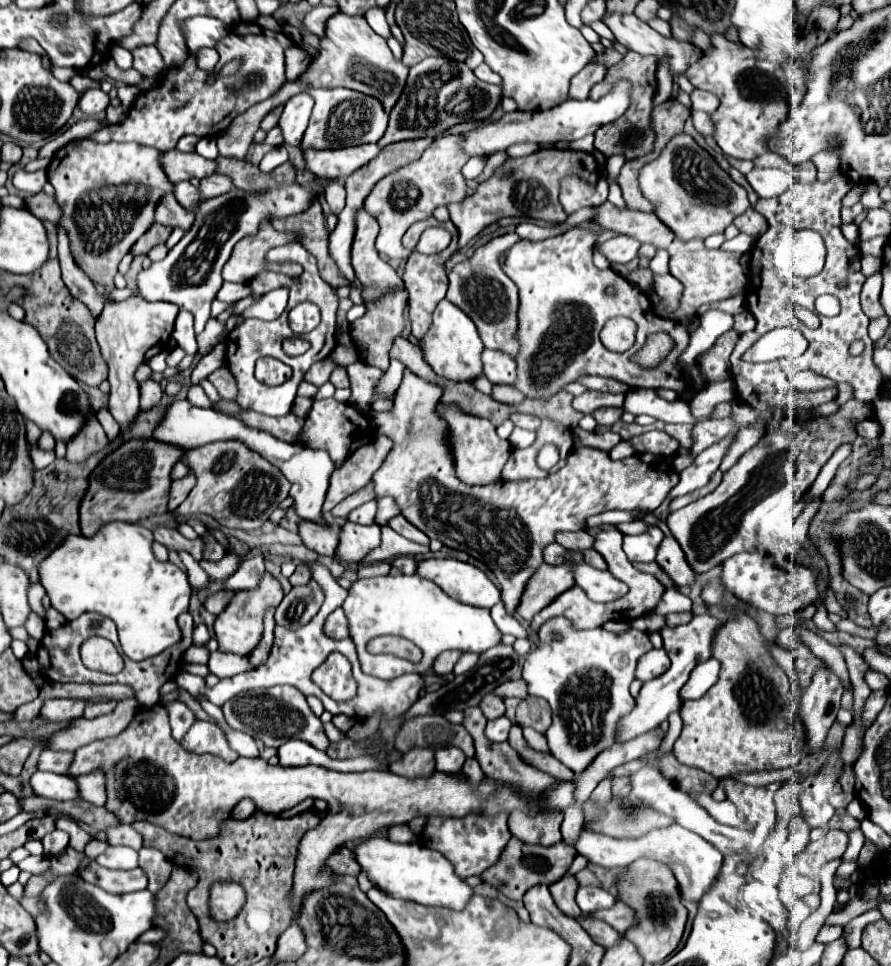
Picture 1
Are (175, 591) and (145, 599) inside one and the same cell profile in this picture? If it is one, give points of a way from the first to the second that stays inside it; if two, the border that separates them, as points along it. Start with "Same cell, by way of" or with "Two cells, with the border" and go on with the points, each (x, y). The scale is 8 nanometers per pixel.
Same cell, by way of (160, 596)

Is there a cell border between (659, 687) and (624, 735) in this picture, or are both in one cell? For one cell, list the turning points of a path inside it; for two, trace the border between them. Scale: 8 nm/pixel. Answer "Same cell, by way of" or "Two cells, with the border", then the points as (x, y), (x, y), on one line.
Same cell, by way of (644, 709)

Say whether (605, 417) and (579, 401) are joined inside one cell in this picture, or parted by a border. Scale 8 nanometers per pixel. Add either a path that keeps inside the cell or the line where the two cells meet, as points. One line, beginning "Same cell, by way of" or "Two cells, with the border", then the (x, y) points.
Two cells, with the border (592, 415), (592, 412), (594, 412), (594, 410), (599, 410), (603, 407), (623, 408)

